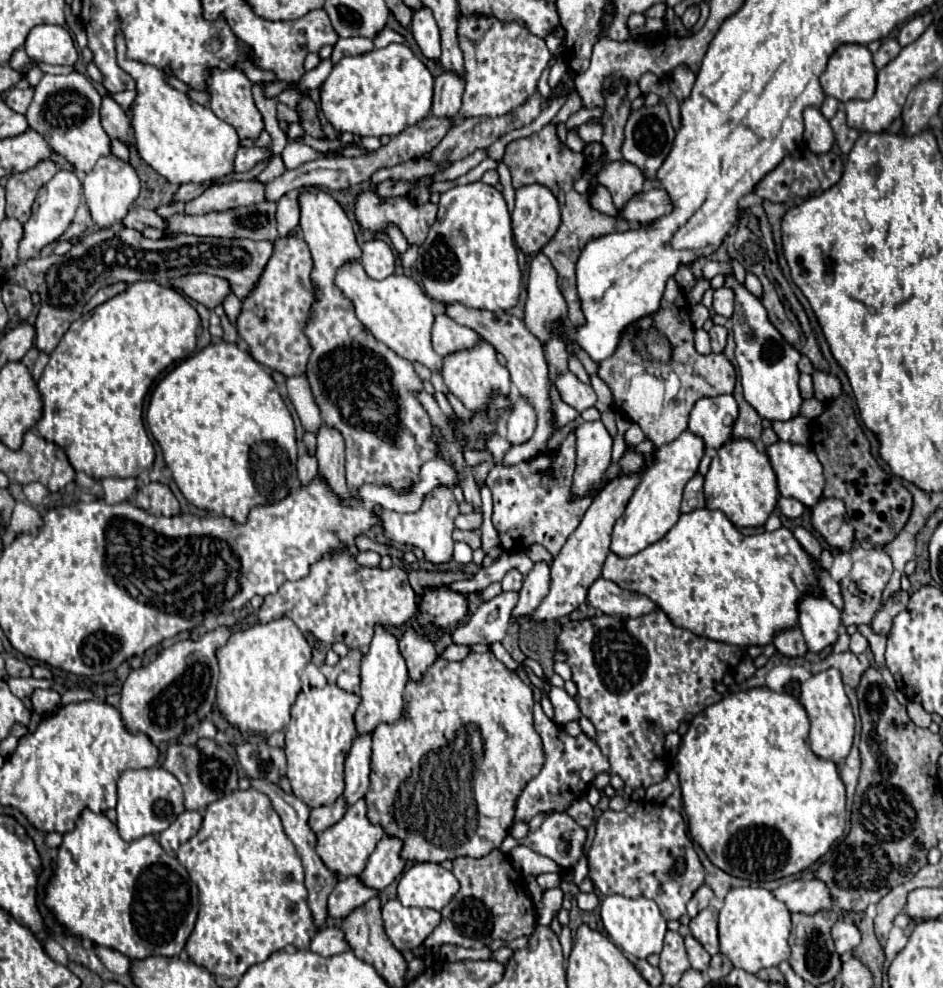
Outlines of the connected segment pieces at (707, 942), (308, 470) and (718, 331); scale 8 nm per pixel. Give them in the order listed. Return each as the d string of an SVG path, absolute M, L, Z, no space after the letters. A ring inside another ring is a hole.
M706 907L690 921L692 935L710 955L718 953L718 915L714 911L714 907Z
M306 453L304 457L298 459L298 479L300 479L302 487L312 483L312 479L316 477L316 471L318 471L318 461L314 457L310 457Z
M714 325L708 333L710 333L710 343L712 343L712 353L722 353L726 347L726 335L728 335L726 327Z

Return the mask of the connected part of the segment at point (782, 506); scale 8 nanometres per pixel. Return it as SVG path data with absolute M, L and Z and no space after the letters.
M780 497L778 499L778 509L780 509L780 513L782 515L786 515L788 519L796 519L796 517L800 517L802 513L804 513L804 505L802 503L798 503L796 499L786 499L786 497Z

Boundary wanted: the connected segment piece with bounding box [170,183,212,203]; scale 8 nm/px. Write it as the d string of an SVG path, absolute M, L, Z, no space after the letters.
M186 183L186 185L182 185L182 187L178 187L178 191L174 193L174 197L172 197L172 201L170 203L178 203L178 201L182 201L182 203L186 203L186 201L190 201L190 199L194 199L194 197L198 197L204 189L208 189L212 183L202 183L202 185L194 185L194 183Z

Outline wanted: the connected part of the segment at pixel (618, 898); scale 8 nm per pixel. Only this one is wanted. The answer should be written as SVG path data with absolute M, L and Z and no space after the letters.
M610 895L600 905L600 915L604 929L614 945L618 945L624 953L636 959L646 959L652 953L662 951L664 933L666 933L666 919L660 915L658 905L652 899L638 897L638 899L626 899L622 895Z

